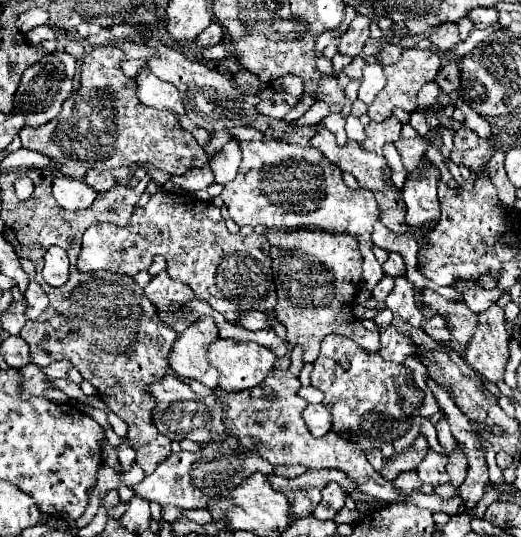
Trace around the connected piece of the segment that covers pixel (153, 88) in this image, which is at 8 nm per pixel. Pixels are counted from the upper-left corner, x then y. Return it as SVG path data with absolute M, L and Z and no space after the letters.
M146 66L138 72L138 98L142 104L162 110L162 112L174 112L174 114L186 114L182 98L178 90L174 90L174 84L160 80L152 74L152 70Z

